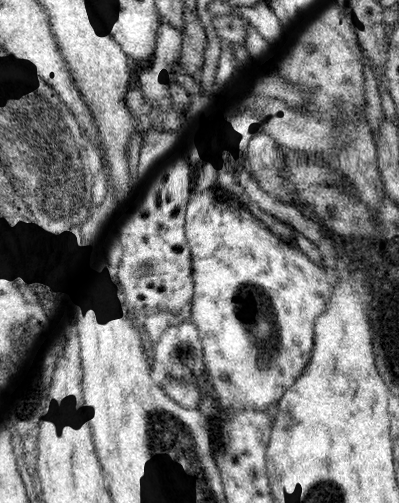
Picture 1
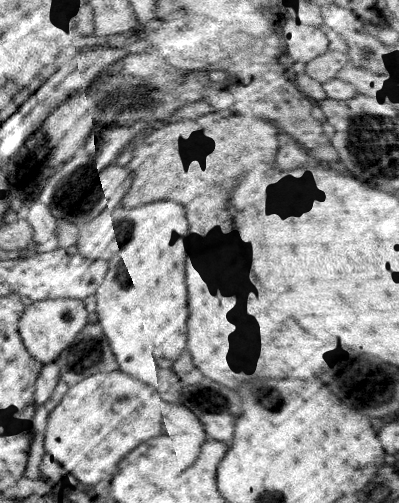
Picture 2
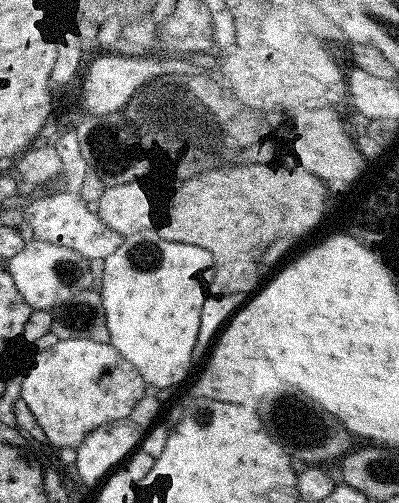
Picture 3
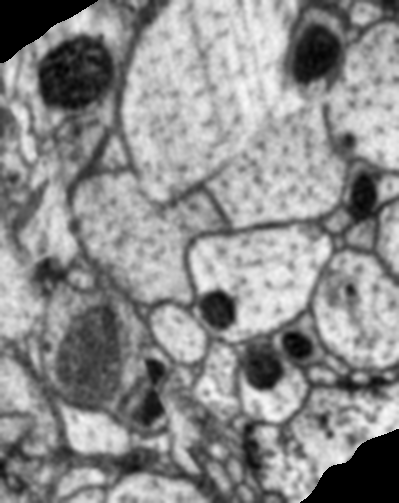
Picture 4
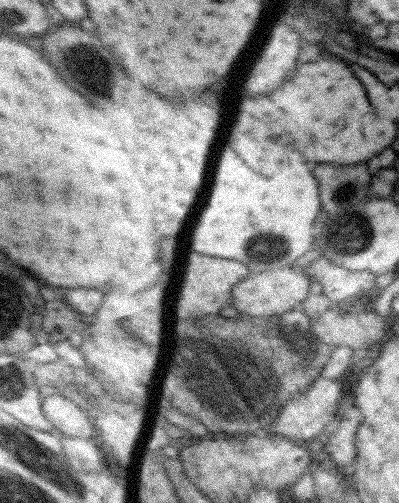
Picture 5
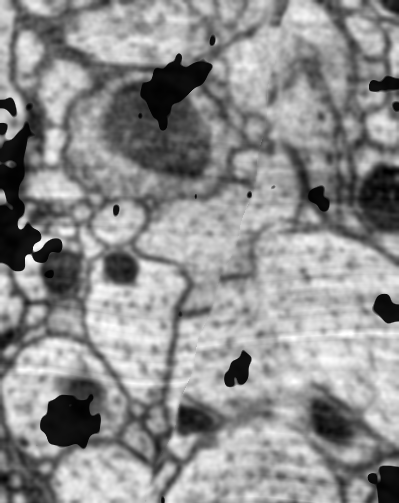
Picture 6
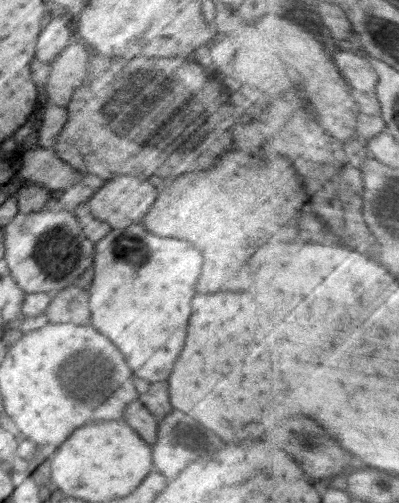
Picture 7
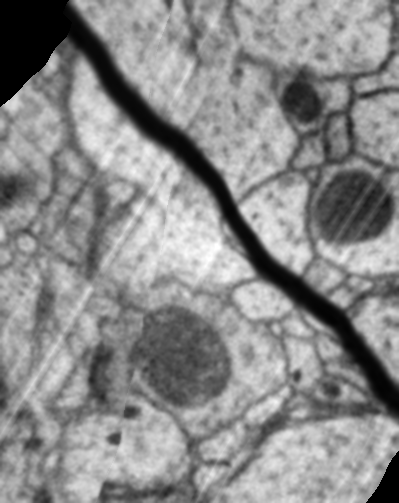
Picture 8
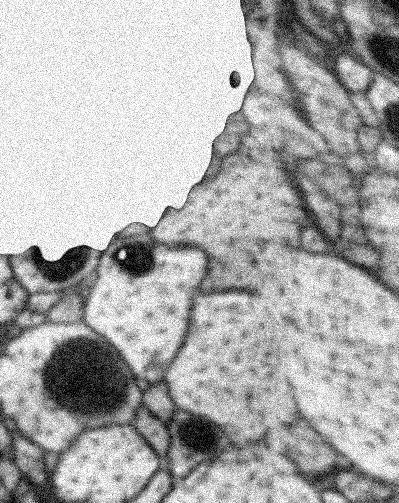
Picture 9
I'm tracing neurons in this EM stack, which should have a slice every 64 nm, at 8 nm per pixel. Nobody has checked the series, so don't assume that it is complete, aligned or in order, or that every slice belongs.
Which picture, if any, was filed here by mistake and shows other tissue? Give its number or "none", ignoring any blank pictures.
1

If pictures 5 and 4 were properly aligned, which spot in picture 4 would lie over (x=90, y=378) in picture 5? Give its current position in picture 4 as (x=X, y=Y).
(x=26, y=199)

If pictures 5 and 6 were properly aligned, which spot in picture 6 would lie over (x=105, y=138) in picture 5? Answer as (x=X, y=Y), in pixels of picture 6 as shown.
(x=307, y=354)

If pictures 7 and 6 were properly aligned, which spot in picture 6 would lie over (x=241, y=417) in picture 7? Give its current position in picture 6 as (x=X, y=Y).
(x=247, y=397)

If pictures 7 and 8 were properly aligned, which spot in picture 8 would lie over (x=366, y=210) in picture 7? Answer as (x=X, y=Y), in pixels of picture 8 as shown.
(x=44, y=198)

